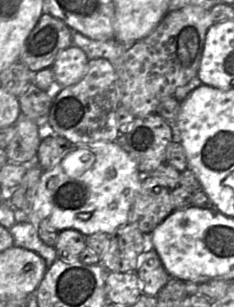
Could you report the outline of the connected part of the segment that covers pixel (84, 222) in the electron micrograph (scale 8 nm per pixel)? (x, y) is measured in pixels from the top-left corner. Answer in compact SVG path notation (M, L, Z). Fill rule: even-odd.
M85 142L72 144L48 170L44 170L36 187L29 222L37 230L38 224L47 225L57 232L73 229L89 236L95 233L112 235L130 221L134 199L141 185L141 176L135 161L115 142Z

